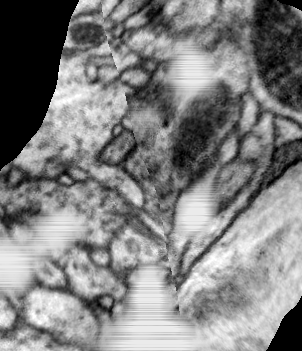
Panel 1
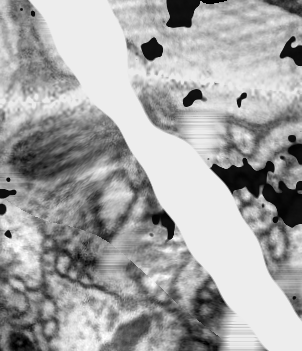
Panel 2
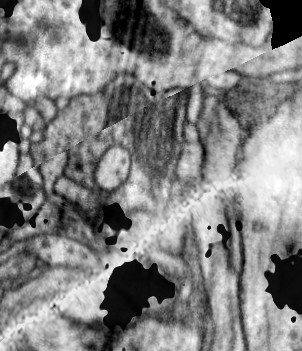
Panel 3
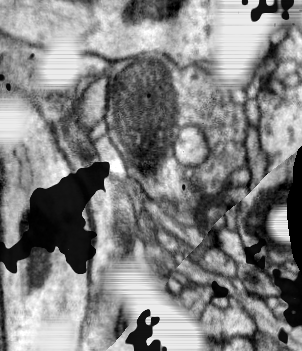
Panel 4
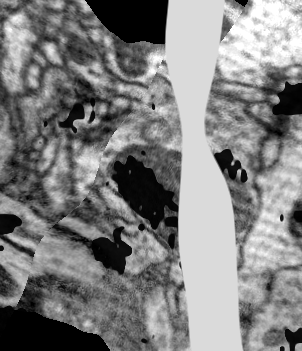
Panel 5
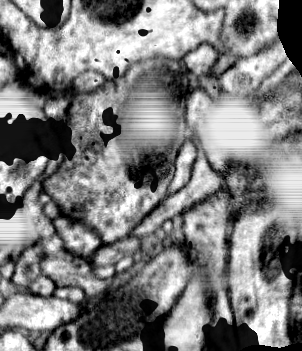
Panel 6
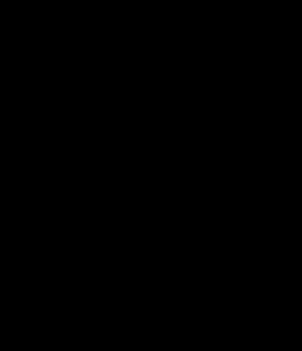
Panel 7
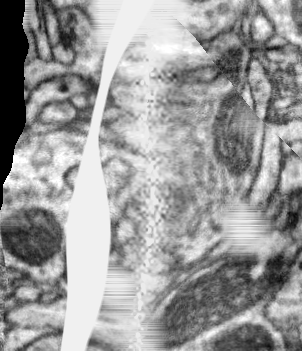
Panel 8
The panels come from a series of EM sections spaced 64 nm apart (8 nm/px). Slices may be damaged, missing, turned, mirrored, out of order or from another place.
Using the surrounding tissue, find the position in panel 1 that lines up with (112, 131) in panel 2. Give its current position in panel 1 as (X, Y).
(190, 160)

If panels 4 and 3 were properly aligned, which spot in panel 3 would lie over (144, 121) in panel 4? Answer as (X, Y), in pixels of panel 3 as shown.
(154, 135)

